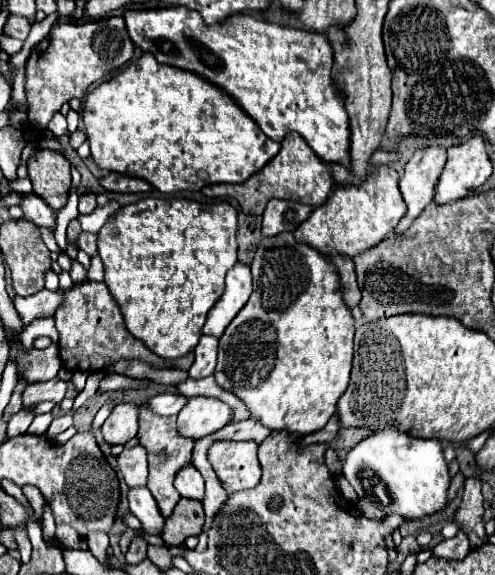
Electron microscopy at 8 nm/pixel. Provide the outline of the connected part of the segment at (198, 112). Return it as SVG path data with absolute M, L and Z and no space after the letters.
M144 53L120 75L100 83L86 97L82 117L92 159L100 169L140 177L162 193L200 191L214 183L244 183L280 151L280 143L270 141L230 95L216 89L216 85L202 81L202 77L194 73L160 65L152 53Z

